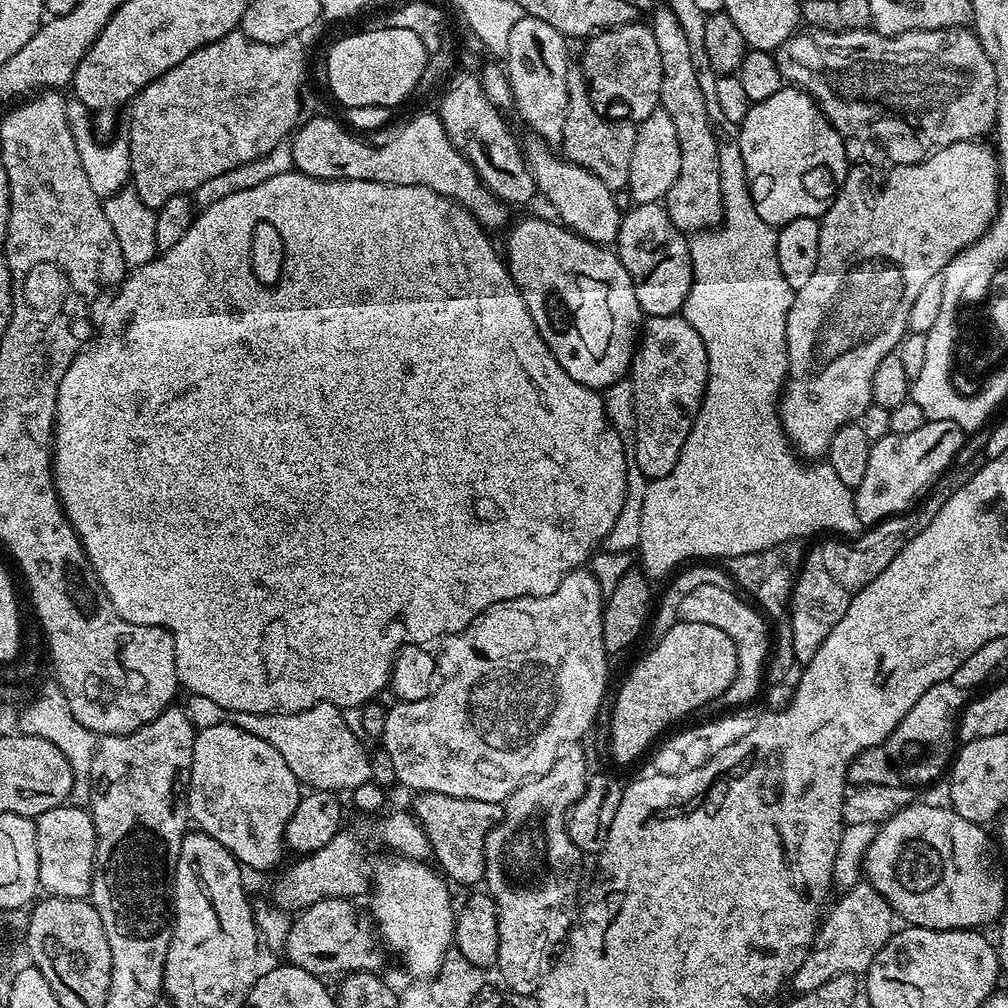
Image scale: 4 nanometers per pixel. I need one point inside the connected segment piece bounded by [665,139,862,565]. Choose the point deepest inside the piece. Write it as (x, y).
(737, 489)

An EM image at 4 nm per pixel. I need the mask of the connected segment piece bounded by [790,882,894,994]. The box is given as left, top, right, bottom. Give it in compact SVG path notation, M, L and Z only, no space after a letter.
M858 883L841 896L844 897L832 909L827 909L818 925L812 948L806 954L800 969L791 978L790 988L793 988L793 993L816 990L835 976L867 973L868 966L878 954L878 950L882 950L884 943L892 936L893 910L882 898L882 894L874 890L872 884Z

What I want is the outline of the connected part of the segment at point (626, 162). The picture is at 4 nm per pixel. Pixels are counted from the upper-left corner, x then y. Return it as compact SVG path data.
M569 67L566 78L568 101L564 125L560 131L564 140L563 159L577 164L590 174L594 174L612 193L627 189L630 178L630 158L634 158L634 142L636 141L636 124L631 119L603 120L596 112L584 112L584 99L590 96L590 89L579 67Z

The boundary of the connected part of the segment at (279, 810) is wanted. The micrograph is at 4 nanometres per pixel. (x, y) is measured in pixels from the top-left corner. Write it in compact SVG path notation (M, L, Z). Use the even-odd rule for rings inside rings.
M227 722L212 724L209 728L201 727L199 731L197 731L196 741L194 742L194 754L192 755L192 769L190 770L190 778L188 779L188 815L191 823L195 825L199 831L210 834L210 838L222 842L222 846L226 846L230 850L230 854L235 856L245 869L257 868L260 872L268 872L283 858L284 852L286 853L284 831L290 822L290 818L294 814L294 810L300 805L301 795L302 785L300 781L294 778L290 766L286 766L286 758L282 758L282 754L278 754L278 750L276 750L270 742L258 738L254 734L250 734L246 730L242 730L238 726Z

